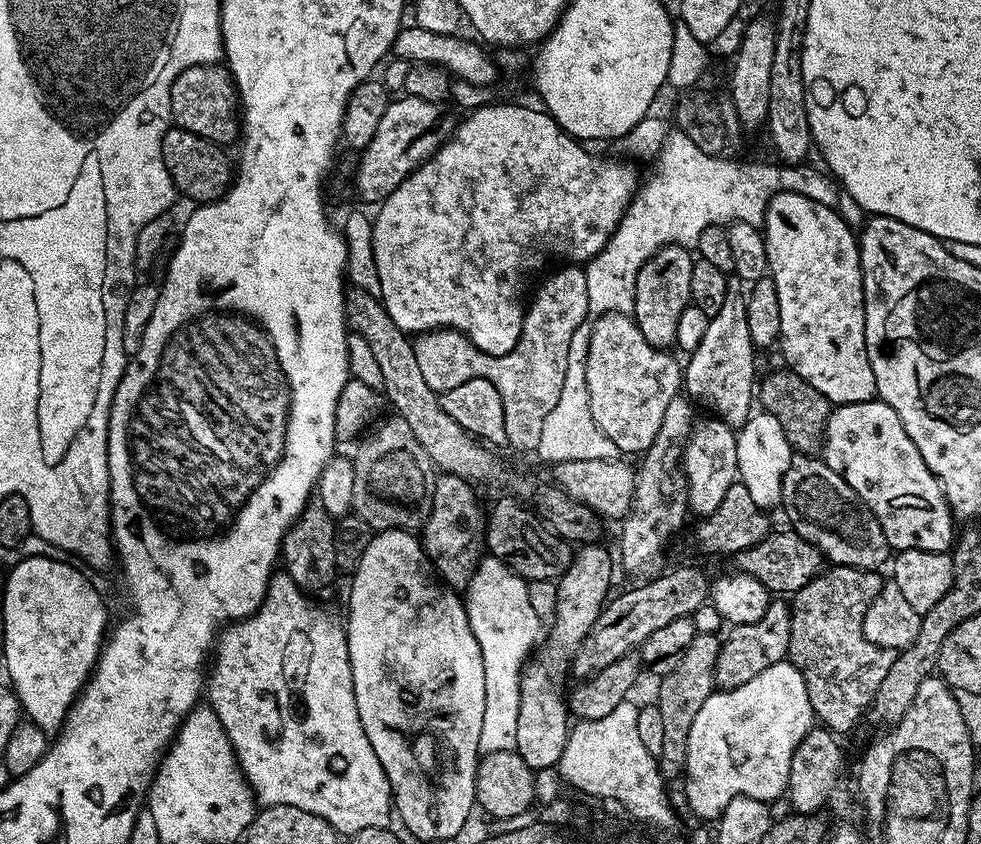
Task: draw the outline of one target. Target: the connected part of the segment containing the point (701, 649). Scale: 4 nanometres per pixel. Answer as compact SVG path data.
M697 632L696 637L686 646L686 650L675 661L676 668L669 667L664 672L658 685L660 697L654 700L656 709L662 714L662 754L658 757L660 773L666 778L679 777L684 770L686 750L690 738L690 726L694 726L694 718L698 710L702 710L702 702L712 695L714 681L712 671L718 658L721 637L711 632Z

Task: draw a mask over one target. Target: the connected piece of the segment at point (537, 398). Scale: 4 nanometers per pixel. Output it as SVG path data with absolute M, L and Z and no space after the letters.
M560 266L553 276L548 276L544 280L544 285L536 292L536 297L531 297L530 303L527 305L524 313L524 325L522 326L522 334L518 338L518 342L514 346L514 350L510 350L501 356L491 356L482 350L478 350L468 341L468 337L462 335L460 332L455 332L452 328L437 328L434 332L421 332L412 340L414 346L414 358L418 358L418 366L422 370L424 380L430 386L430 390L434 390L437 394L445 392L446 390L454 390L454 386L462 386L462 382L470 382L470 378L486 378L490 382L494 382L494 386L498 390L498 394L502 394L502 410L506 414L506 438L508 439L507 447L517 448L520 452L535 453L539 440L542 438L542 422L546 418L546 414L550 414L550 410L554 410L554 406L558 402L558 398L562 394L562 382L566 382L566 362L570 358L570 342L577 339L580 327L584 324L584 319L588 316L588 303L590 297L586 290L586 274L584 268L580 266Z

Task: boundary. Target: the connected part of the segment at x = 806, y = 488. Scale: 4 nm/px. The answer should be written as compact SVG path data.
M812 454L793 455L792 464L781 482L780 504L792 523L789 524L791 531L805 536L833 565L876 570L884 559L889 559L886 529L857 500L854 489L841 476L834 474L823 459Z

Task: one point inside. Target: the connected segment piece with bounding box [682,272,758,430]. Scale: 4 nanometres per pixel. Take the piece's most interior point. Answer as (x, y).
(719, 375)

